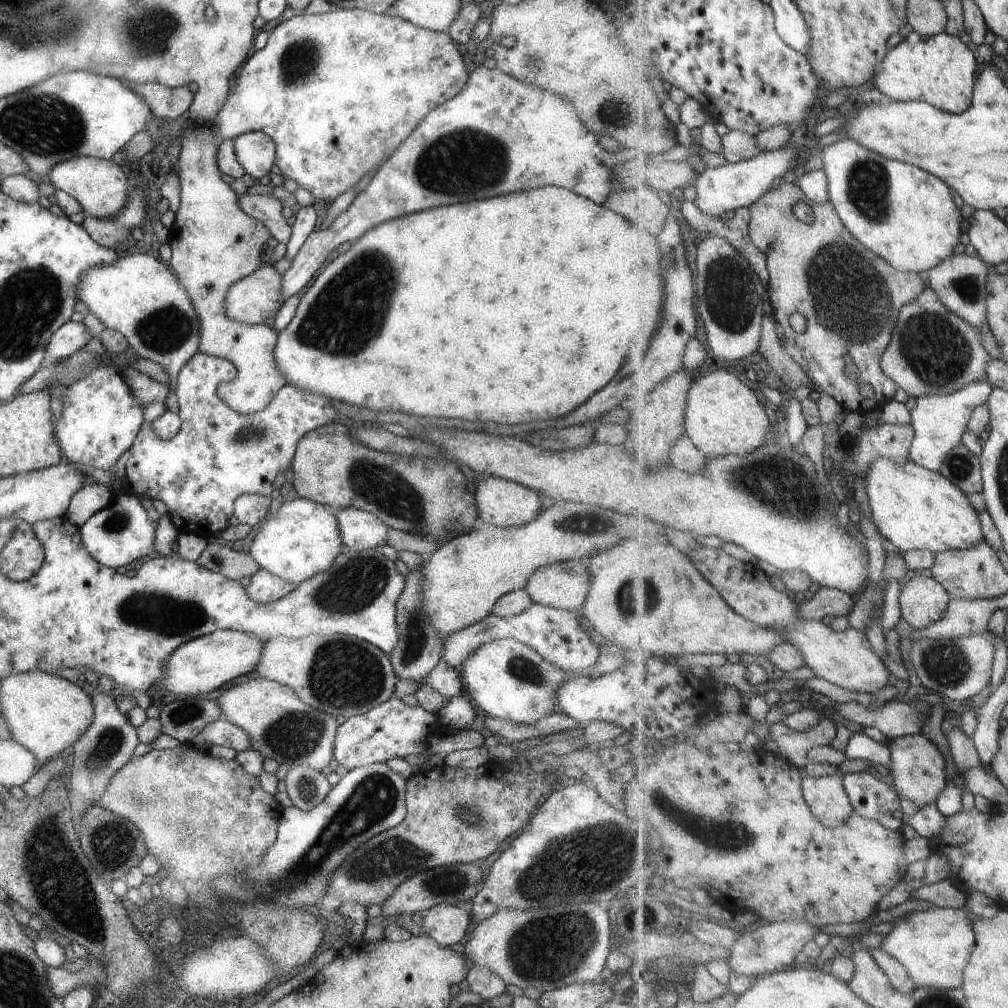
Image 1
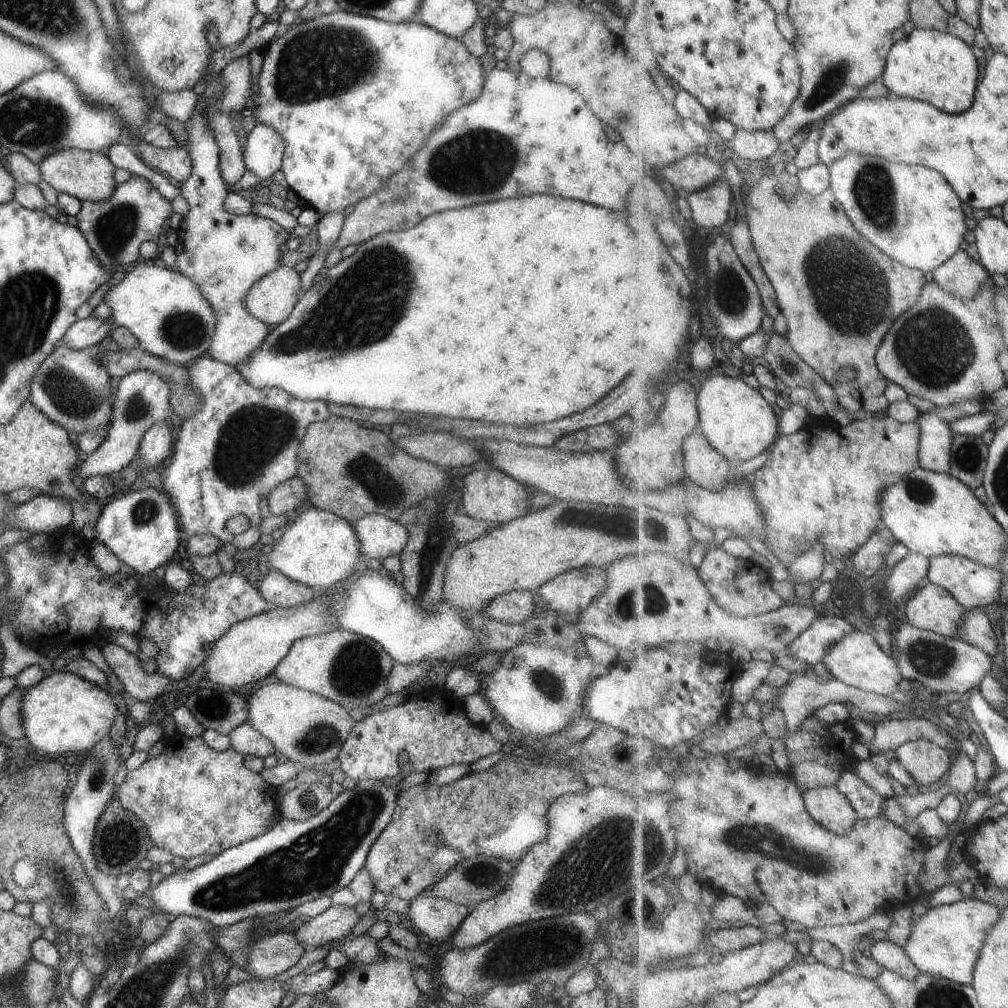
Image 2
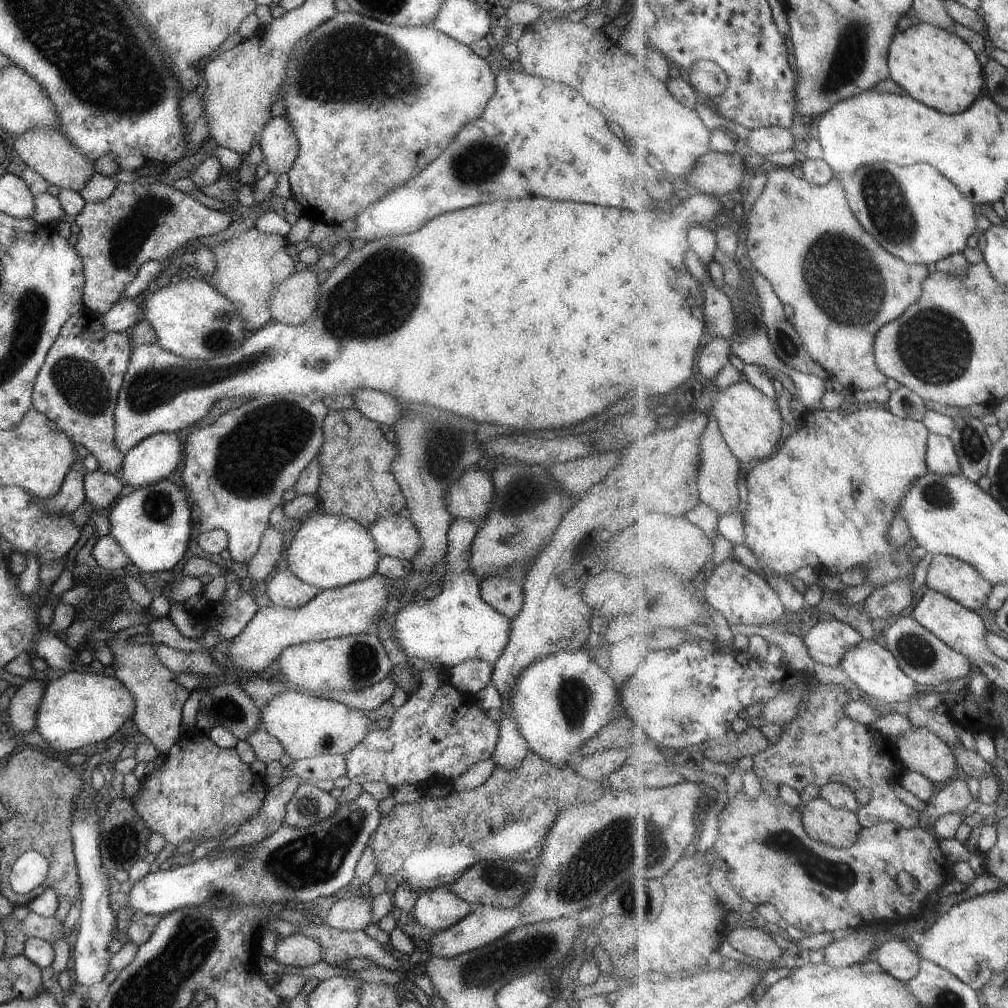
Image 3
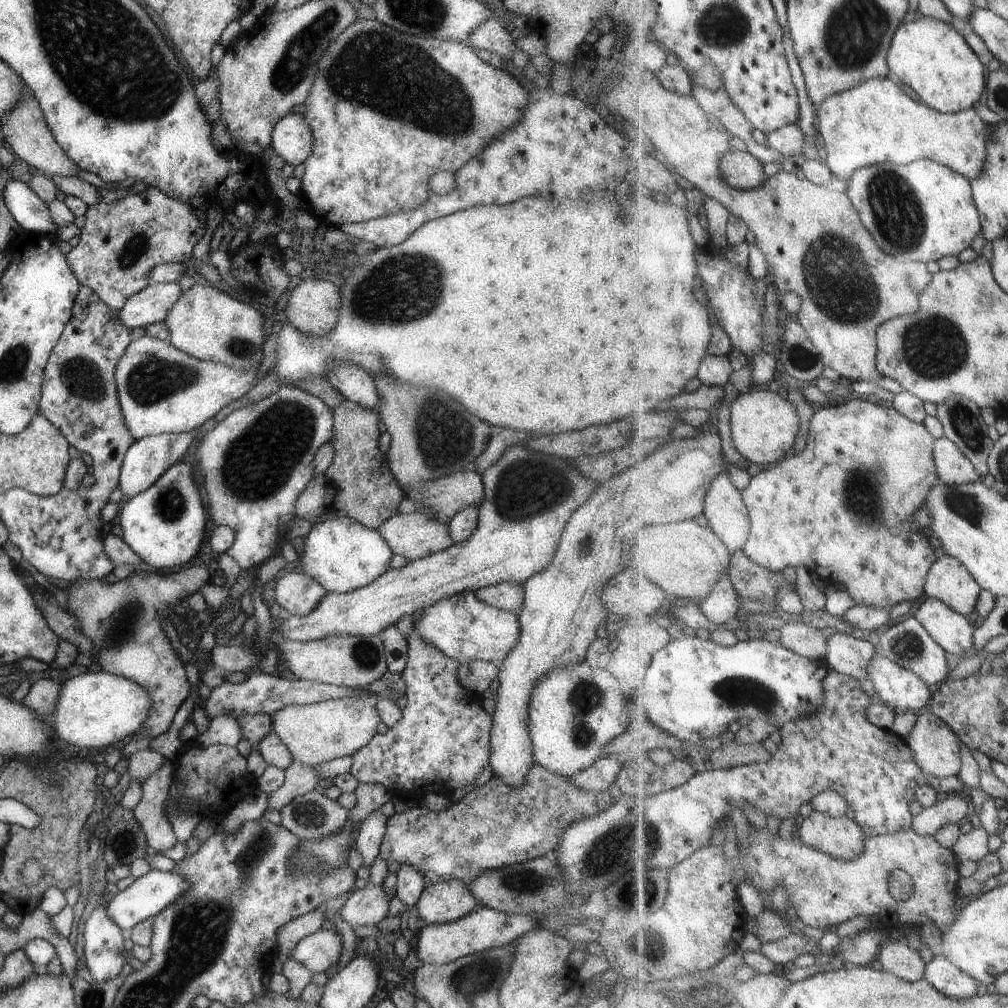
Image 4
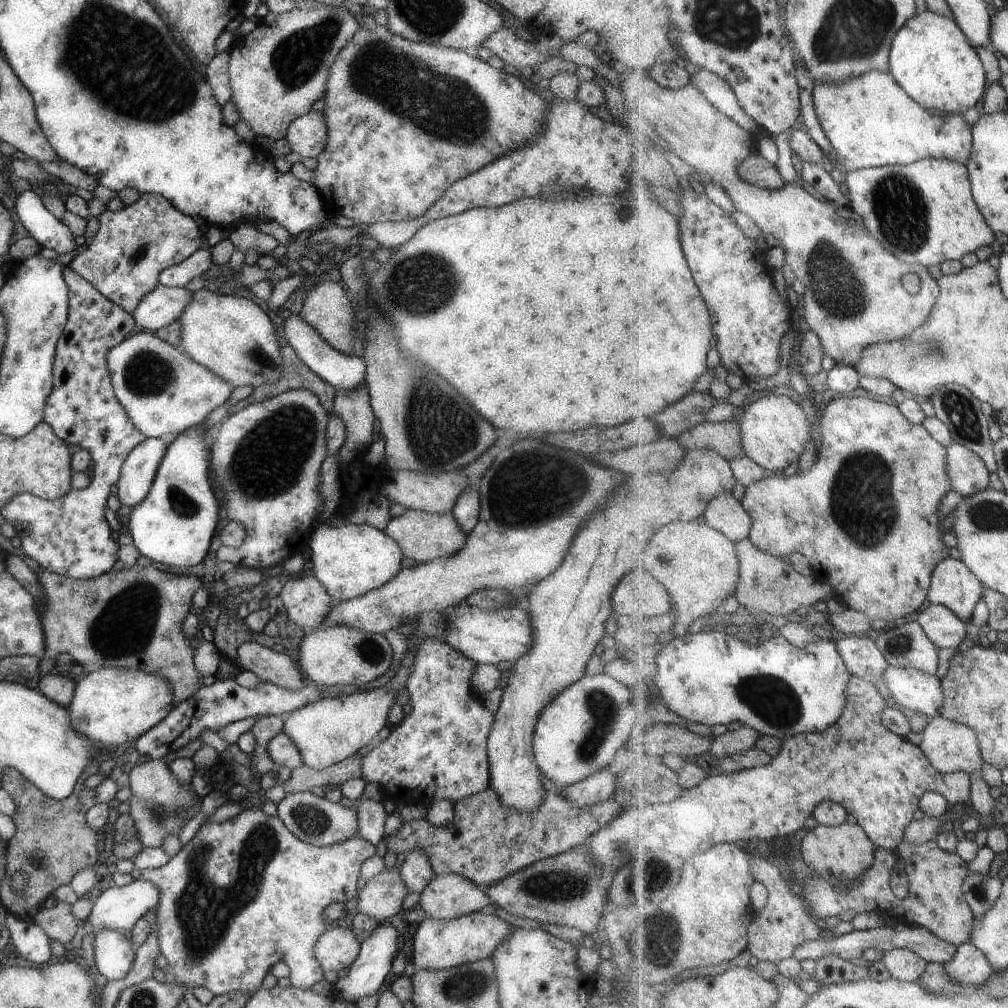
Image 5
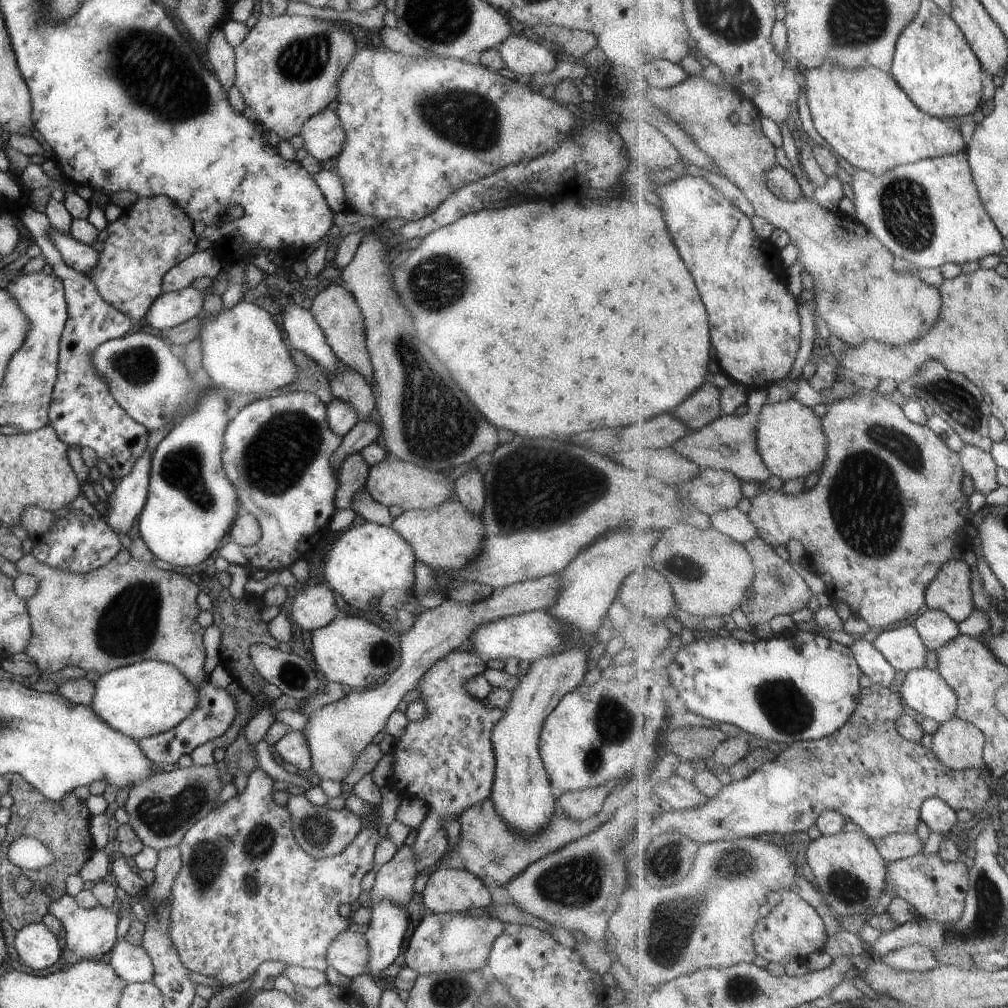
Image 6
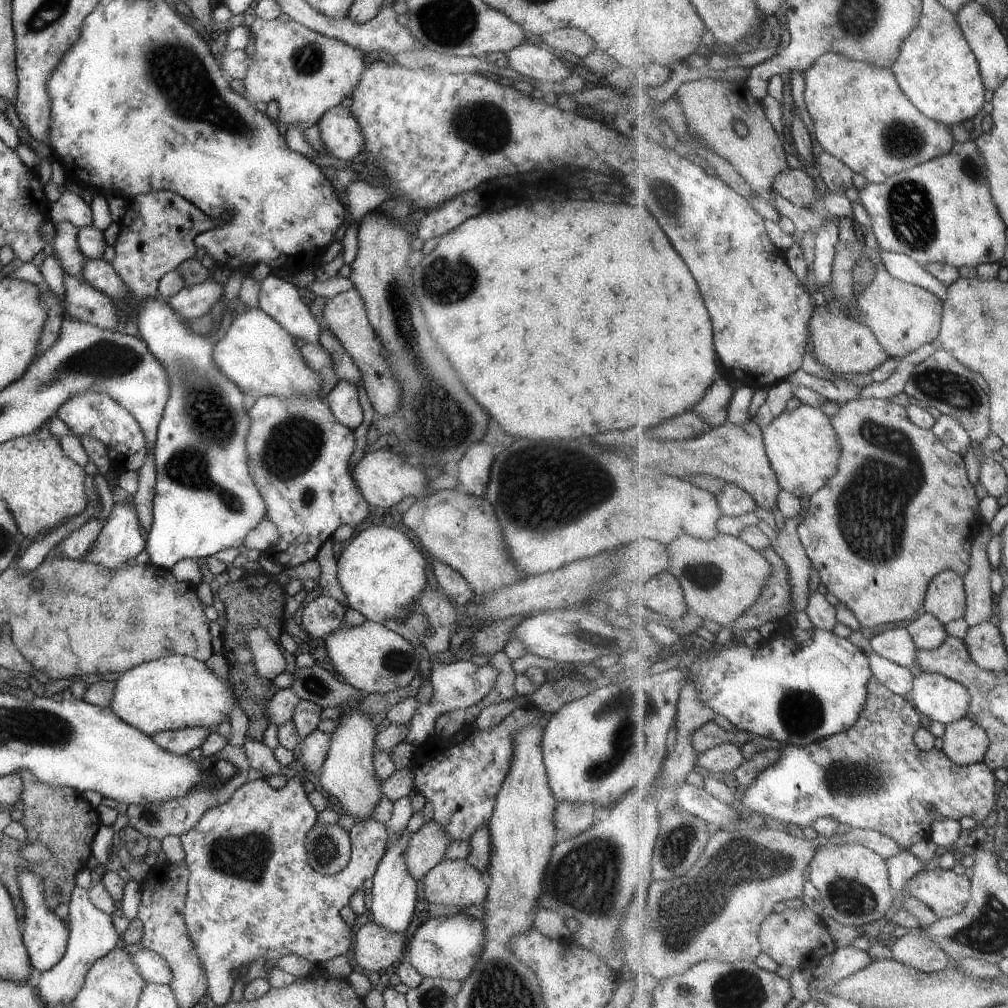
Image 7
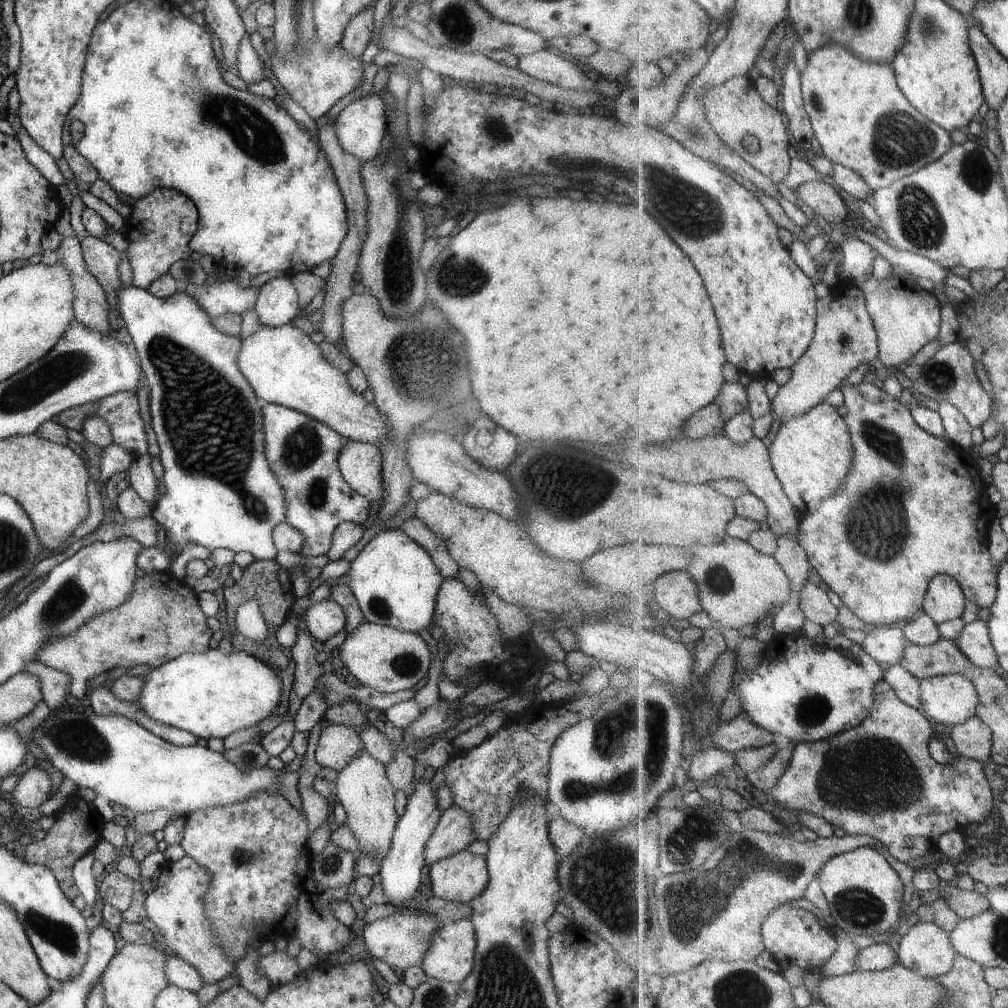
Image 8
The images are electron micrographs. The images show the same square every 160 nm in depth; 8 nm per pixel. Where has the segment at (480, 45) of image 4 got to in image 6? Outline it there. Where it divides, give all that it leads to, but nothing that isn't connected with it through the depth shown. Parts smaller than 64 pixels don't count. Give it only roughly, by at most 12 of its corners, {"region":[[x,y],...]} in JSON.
{"region":[[509,35],[496,46],[505,67],[517,74],[554,69],[556,46]]}

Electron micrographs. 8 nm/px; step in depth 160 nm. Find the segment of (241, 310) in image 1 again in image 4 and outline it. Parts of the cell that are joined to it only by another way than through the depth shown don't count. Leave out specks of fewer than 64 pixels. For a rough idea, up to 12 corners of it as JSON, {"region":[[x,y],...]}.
{"region":[[323,279],[290,286],[286,324],[324,337],[335,326],[339,287]]}

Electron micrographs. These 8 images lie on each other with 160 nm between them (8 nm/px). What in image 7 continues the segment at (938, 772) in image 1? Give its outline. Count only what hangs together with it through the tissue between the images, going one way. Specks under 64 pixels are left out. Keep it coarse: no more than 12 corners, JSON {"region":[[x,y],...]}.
{"region":[[969,717],[946,726],[944,754],[962,767],[983,762],[989,735]]}

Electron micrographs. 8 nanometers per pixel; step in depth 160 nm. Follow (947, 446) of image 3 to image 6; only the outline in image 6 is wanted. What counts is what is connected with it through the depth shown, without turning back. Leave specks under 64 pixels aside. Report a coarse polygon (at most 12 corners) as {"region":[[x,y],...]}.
{"region":[[966,444],[964,474],[987,496],[1000,487],[991,453]]}

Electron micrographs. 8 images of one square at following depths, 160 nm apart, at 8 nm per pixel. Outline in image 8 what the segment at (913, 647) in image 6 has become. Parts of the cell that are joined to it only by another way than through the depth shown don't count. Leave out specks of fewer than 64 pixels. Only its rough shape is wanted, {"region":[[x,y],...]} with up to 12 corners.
{"region":[[876,626],[862,647],[877,662],[896,665],[908,644],[897,626]]}

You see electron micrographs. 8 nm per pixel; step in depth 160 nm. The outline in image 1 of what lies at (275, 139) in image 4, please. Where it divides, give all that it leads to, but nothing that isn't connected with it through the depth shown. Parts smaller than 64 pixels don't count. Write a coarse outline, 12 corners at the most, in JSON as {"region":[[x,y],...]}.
{"region":[[263,132],[233,138],[244,173],[268,174],[275,161],[273,142]]}

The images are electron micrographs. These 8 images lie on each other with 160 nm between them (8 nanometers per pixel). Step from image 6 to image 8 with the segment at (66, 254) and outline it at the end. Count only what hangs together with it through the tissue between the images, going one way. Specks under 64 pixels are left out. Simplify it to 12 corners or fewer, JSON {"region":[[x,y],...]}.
{"region":[[180,288],[117,289],[149,386],[169,570],[187,542],[255,561],[286,502],[262,408]]}

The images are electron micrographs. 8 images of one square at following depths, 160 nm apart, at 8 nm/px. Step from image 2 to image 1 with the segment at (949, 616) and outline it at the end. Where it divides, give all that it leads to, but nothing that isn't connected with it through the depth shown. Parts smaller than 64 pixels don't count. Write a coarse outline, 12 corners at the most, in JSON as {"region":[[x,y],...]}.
{"region":[[928,573],[899,589],[901,617],[915,628],[941,620],[948,591]]}

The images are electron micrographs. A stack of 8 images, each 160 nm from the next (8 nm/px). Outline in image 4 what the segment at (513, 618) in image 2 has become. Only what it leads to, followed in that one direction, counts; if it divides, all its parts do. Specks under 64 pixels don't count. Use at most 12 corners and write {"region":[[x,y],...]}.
{"region":[[500,582],[474,591],[489,606],[517,612],[522,585]]}

